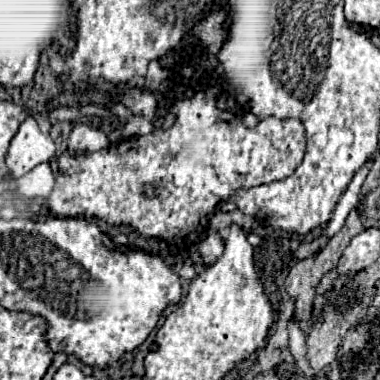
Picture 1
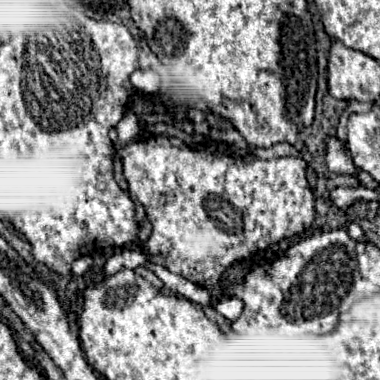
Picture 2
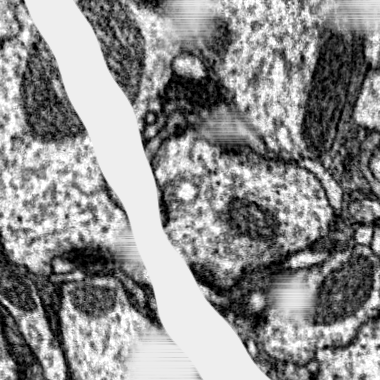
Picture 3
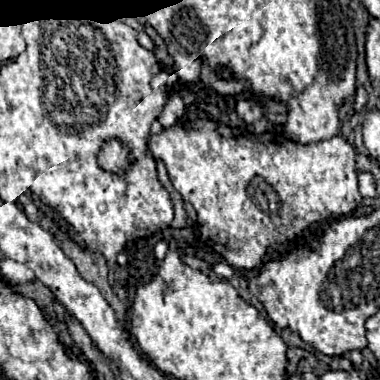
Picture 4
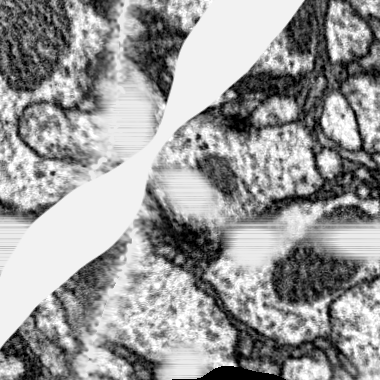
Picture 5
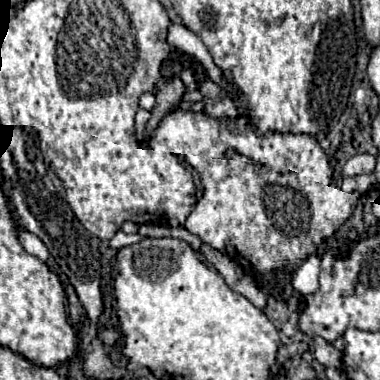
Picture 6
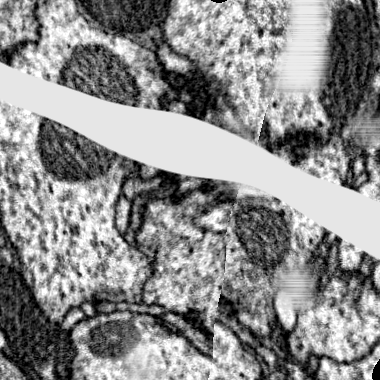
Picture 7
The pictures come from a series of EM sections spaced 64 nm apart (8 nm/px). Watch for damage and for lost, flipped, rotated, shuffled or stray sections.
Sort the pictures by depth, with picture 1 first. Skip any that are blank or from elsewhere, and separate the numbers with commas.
1, 5, 4, 2, 3, 6, 7

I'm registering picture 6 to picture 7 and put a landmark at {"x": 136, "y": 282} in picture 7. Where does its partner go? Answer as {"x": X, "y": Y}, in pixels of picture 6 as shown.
{"x": 181, "y": 204}

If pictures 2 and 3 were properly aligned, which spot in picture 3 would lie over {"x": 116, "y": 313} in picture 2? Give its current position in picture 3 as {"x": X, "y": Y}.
{"x": 93, "y": 318}

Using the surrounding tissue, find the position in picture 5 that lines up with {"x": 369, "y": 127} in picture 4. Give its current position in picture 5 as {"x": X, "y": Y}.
{"x": 329, "y": 111}

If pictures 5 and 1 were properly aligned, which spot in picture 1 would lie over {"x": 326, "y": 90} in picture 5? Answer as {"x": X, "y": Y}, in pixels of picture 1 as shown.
{"x": 36, "y": 113}

